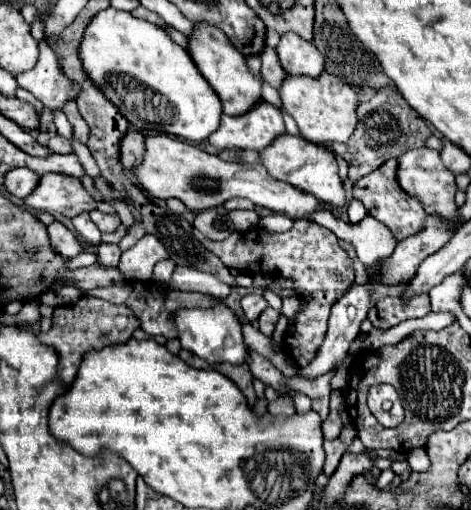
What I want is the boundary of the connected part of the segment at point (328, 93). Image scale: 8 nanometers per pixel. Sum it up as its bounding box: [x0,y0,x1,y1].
[279,73,359,143]

